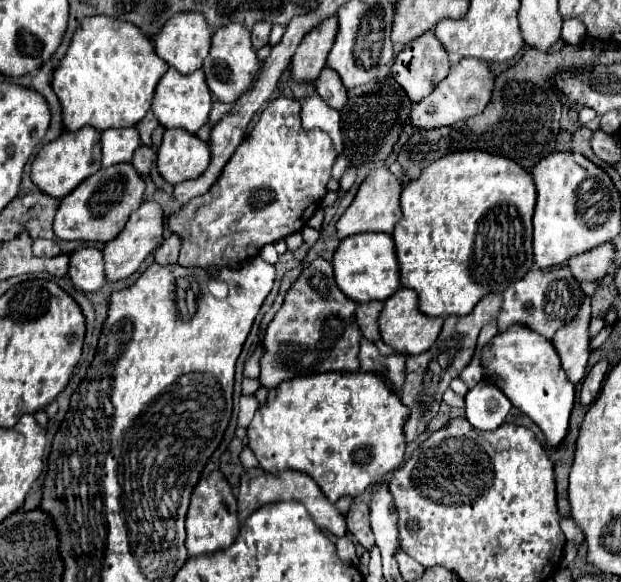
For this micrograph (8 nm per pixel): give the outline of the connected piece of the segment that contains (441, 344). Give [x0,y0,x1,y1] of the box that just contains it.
[401,293,501,445]

